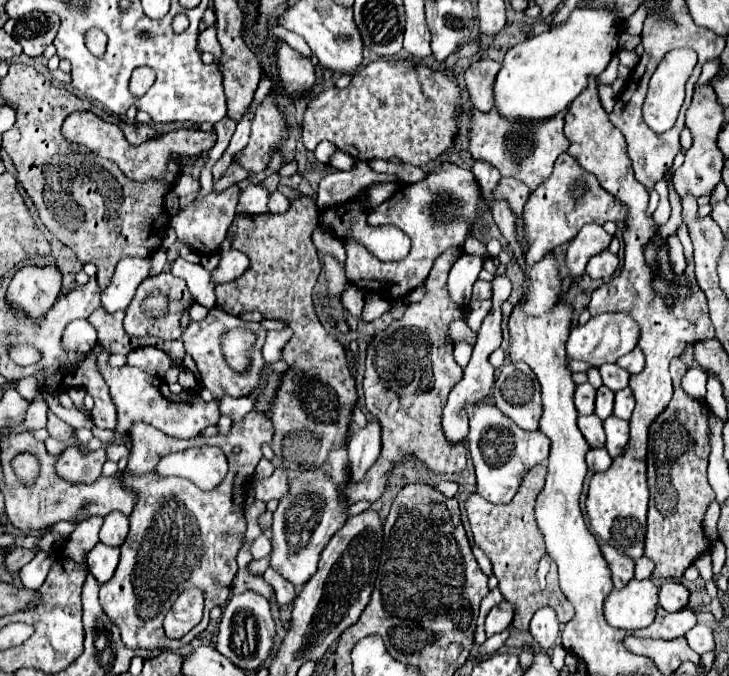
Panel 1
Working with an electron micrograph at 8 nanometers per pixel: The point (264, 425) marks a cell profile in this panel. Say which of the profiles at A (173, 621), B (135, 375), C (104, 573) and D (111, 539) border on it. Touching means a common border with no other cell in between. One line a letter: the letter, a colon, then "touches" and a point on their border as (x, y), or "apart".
A: touches (174, 602)
B: touches (161, 430)
C: touches (115, 569)
D: touches (128, 531)

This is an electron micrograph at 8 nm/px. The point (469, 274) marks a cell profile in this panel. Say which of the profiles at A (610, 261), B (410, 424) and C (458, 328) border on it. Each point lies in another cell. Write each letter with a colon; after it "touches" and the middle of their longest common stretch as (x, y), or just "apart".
A: apart
B: touches (447, 284)
C: apart

